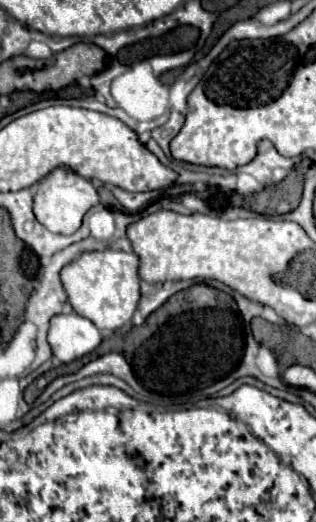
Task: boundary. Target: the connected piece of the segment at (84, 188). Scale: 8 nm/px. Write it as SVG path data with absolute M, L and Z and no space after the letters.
M64 167L54 169L40 183L40 189L38 189L36 197L34 197L34 213L36 213L36 219L48 231L60 233L60 235L72 235L80 227L84 213L88 209L92 209L94 205L98 205L98 191L96 191L96 187L88 179L84 179L84 177L68 171Z

